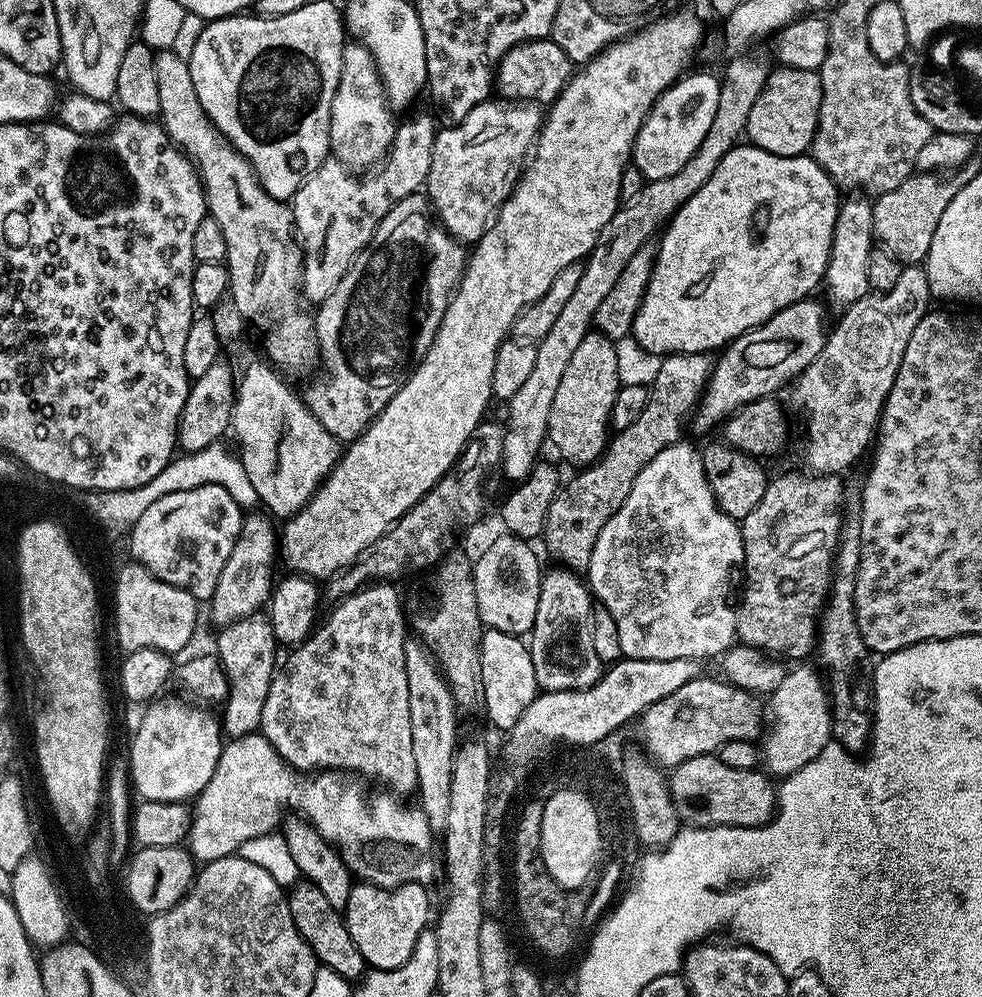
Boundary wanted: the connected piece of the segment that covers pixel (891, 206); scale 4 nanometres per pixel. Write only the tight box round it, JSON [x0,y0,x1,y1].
[872,170,958,266]

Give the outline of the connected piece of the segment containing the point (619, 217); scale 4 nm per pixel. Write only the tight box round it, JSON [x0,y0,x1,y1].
[502,54,770,482]

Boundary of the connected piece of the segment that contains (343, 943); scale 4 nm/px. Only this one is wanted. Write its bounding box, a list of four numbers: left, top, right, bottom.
[286,880,366,981]

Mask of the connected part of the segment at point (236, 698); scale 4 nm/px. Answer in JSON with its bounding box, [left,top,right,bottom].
[214,614,278,738]

